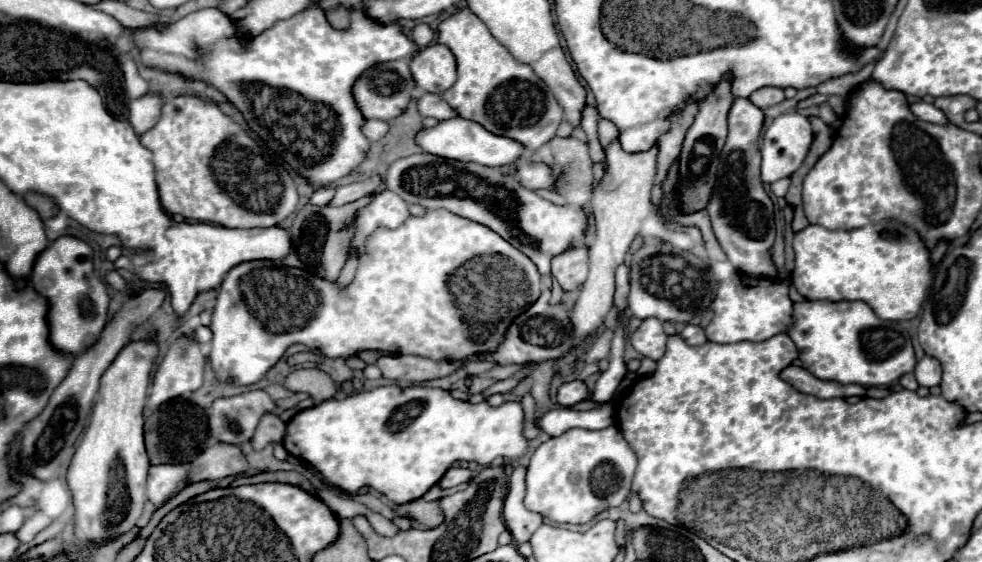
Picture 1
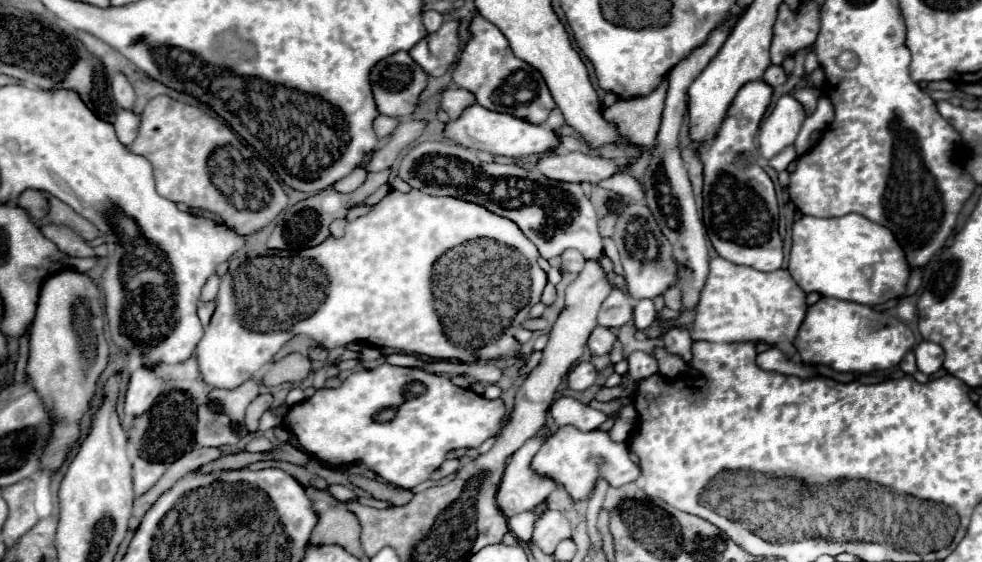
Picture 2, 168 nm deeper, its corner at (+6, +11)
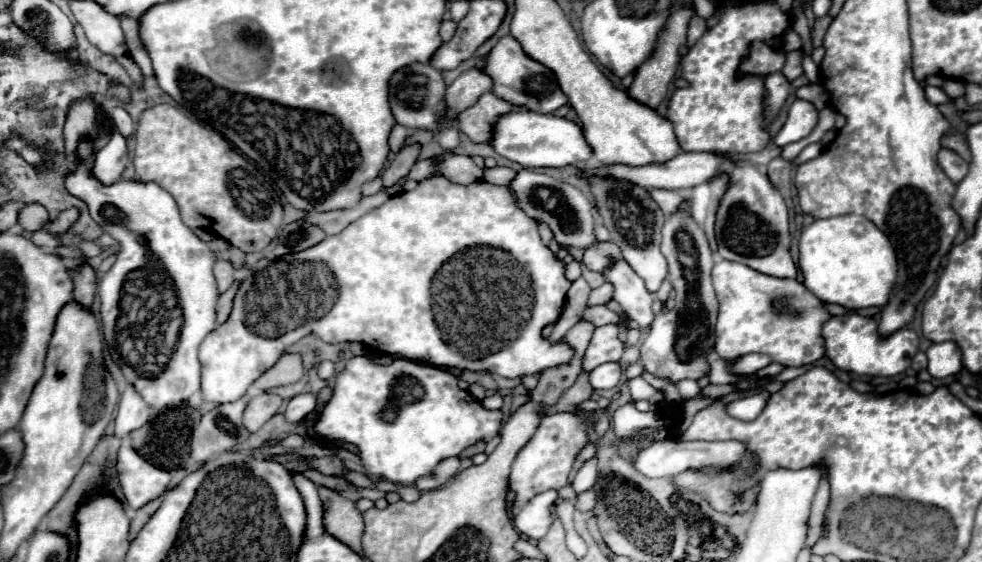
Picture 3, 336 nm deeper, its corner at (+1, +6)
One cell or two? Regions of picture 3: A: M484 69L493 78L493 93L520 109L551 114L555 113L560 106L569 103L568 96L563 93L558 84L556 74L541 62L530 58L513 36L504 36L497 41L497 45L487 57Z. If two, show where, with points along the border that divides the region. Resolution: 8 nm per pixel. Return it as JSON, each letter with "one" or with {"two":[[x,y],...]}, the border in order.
{"A":"one"}

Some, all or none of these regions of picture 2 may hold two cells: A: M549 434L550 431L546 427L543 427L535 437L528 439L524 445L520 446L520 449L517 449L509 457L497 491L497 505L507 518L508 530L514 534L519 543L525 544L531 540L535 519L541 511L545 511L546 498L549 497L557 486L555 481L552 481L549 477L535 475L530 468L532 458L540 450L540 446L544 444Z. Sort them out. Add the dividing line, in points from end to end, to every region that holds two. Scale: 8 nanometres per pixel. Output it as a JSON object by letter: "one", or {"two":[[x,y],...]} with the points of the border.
{"A":{"two":[[545,502],[543,501],[530,510],[519,512],[507,518]]}}

